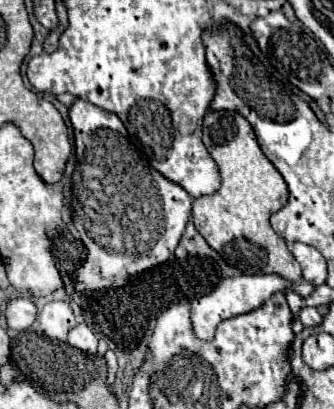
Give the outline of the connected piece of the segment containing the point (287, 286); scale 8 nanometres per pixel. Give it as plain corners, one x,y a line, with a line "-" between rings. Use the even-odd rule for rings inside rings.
243,274
243,276
235,276
235,278
227,278
223,280
211,294
205,294
201,296
199,300
193,302
193,308
191,308
191,320
193,320
193,330
195,334
201,338
201,340
211,340
213,334
215,334
215,328
217,324
221,324
223,320
227,318
233,318
233,316
239,316
239,314
247,314
247,312
253,312
257,310
263,302
267,302
275,292
287,292
287,290
293,290
295,294
307,298
315,286
311,286
311,282
307,280
301,280
301,282
289,282
277,274

